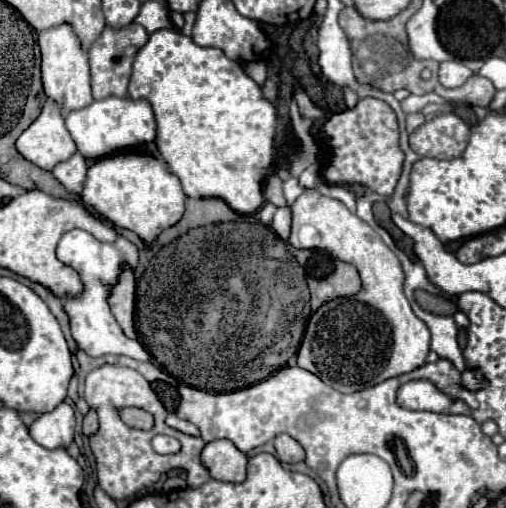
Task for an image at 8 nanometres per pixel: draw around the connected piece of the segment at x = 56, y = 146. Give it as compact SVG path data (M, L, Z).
M45 103L41 115L19 135L17 151L33 165L53 171L57 163L63 163L75 155L75 143L65 129L57 103Z

